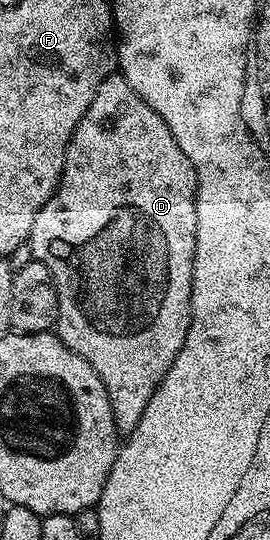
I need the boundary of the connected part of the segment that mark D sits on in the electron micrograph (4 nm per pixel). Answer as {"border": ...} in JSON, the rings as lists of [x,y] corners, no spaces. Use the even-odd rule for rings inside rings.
{"border":[[[115,72],[99,84],[99,92],[95,92],[95,100],[87,108],[83,120],[73,133],[69,147],[65,153],[65,167],[61,173],[61,184],[57,191],[39,208],[39,216],[35,216],[35,224],[31,224],[31,232],[27,243],[32,257],[41,262],[51,272],[53,283],[57,285],[59,296],[59,316],[55,333],[71,352],[83,356],[87,364],[103,380],[103,388],[111,400],[111,408],[115,416],[115,428],[118,435],[127,436],[143,420],[143,408],[147,408],[147,400],[159,388],[163,376],[171,368],[179,348],[183,348],[183,340],[187,340],[187,328],[193,319],[191,312],[191,292],[193,291],[193,257],[195,256],[195,240],[197,239],[197,173],[191,160],[179,148],[175,136],[171,136],[171,128],[143,101],[127,84],[127,80]]]}

